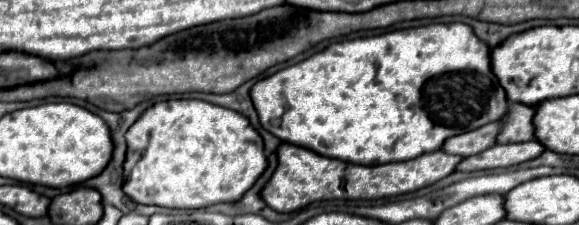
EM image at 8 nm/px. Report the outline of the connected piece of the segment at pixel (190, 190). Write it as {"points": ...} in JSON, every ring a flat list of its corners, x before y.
{"points":[[166,100,166,102,158,102,152,108,148,108,136,122,134,126,126,132,126,142,128,142,128,152,126,152,126,162,124,162,124,192,138,204,156,204,156,206,164,206,164,208,206,208,210,204,218,204,218,202,238,202,252,186,254,182,262,176,262,172,268,168,268,160,264,154,264,142,262,136,256,132,256,128,248,122,248,118,240,112,234,112,230,108,222,108,204,100]]}

